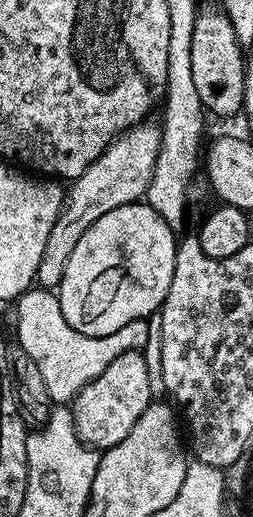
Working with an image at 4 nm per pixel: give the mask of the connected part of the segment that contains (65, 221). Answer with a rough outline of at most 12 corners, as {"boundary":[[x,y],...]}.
{"boundary":[[163,131],[114,138],[70,183],[35,282],[58,287],[77,240],[146,195]]}

